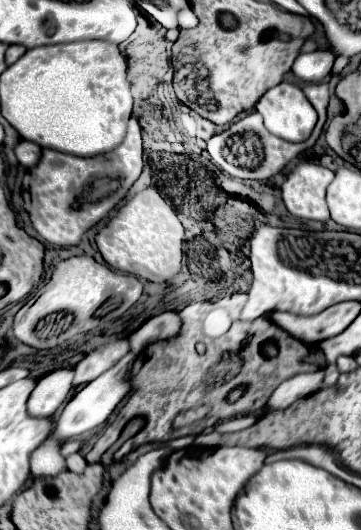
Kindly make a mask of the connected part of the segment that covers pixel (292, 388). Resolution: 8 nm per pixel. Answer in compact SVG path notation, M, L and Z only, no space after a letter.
M318 370L318 372L310 372L310 374L296 374L288 380L284 380L282 384L278 384L274 388L274 392L270 394L270 398L266 400L266 408L268 412L274 412L274 410L284 410L288 408L292 402L320 390L322 386L322 380L324 380L324 372Z

